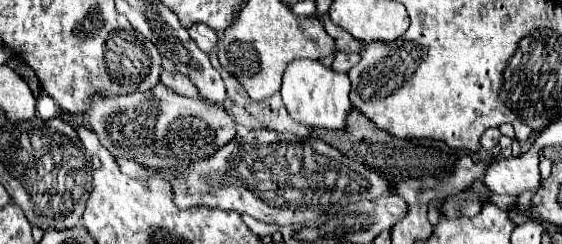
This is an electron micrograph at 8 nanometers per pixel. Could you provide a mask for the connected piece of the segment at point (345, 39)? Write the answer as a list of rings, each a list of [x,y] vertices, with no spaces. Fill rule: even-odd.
[[[328,17],[324,19],[324,27],[326,27],[326,31],[330,33],[330,37],[336,39],[336,47],[338,47],[338,51],[344,51],[344,53],[360,53],[360,51],[362,51],[364,43],[362,43],[360,39],[352,37],[350,33],[346,33],[344,29],[336,27]]]

